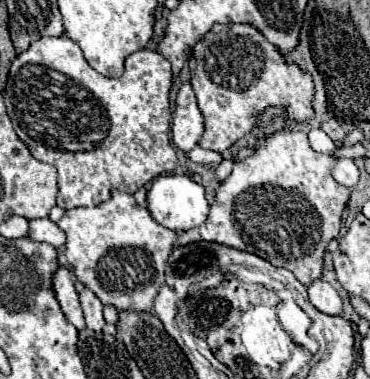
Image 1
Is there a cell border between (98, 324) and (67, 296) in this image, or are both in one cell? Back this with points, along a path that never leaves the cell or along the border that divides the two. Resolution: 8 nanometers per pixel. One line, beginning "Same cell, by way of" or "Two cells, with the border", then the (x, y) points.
Two cells, with the border (79, 295), (80, 306), (82, 307), (82, 312), (85, 320), (85, 327)

